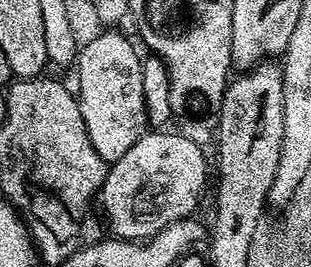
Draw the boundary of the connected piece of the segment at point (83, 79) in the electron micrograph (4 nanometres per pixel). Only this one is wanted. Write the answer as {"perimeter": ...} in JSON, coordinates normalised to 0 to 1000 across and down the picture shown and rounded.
{"perimeter":[[[331,120],[296,157],[270,154],[254,191],[248,251],[254,247],[254,337],[248,363],[260,434],[273,449],[273,494],[286,494],[286,524],[299,554],[312,554],[312,584],[354,614],[373,607],[453,509],[476,498],[479,461],[466,419],[466,330],[453,322],[453,202],[434,191],[434,172],[395,131],[395,120]]]}

